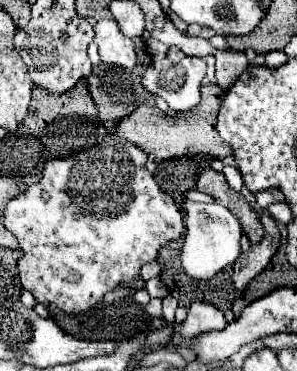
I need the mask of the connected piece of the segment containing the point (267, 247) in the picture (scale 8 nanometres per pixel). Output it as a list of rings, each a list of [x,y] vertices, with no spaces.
[[[267,213],[261,215],[261,223],[265,227],[263,241],[253,245],[251,253],[241,255],[241,259],[237,259],[237,263],[233,267],[235,269],[233,271],[233,283],[239,291],[243,291],[247,287],[247,283],[269,265],[271,257],[277,253],[277,247],[279,247],[277,223]]]

